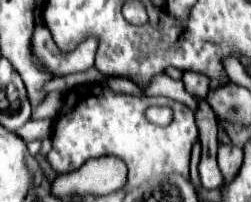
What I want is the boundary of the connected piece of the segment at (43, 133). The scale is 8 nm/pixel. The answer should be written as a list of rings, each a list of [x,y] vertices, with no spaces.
[[[30,120],[22,128],[18,128],[16,134],[22,136],[26,142],[44,140],[52,134],[52,126],[54,126],[54,120]]]

